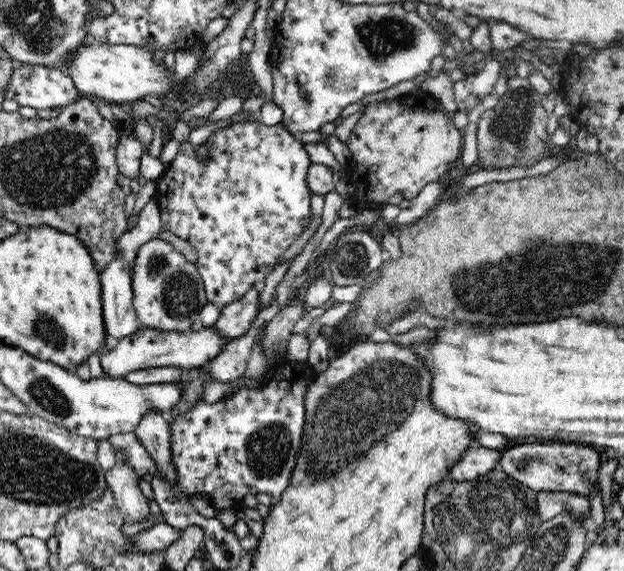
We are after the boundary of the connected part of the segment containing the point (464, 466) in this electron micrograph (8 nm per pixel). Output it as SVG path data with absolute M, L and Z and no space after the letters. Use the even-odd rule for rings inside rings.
M480 445L467 448L467 452L448 468L453 481L475 480L478 476L498 469L501 453Z

